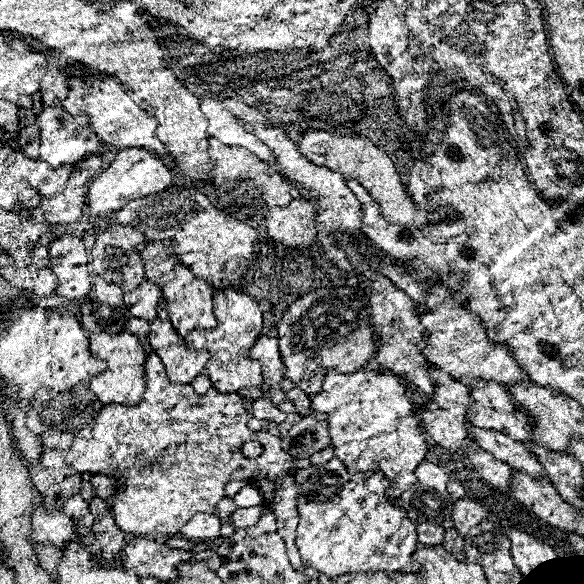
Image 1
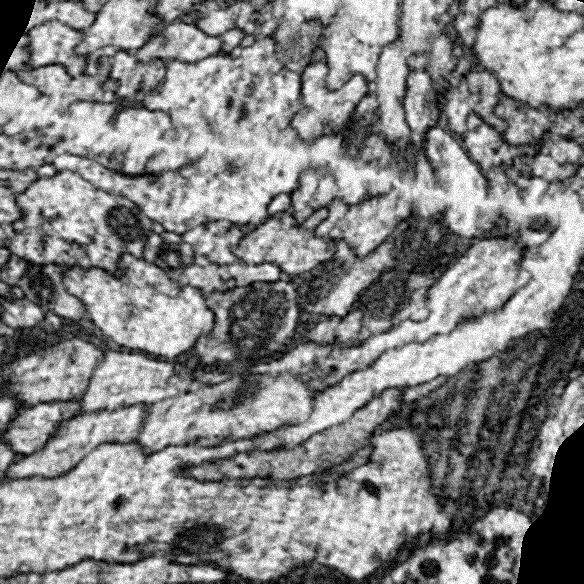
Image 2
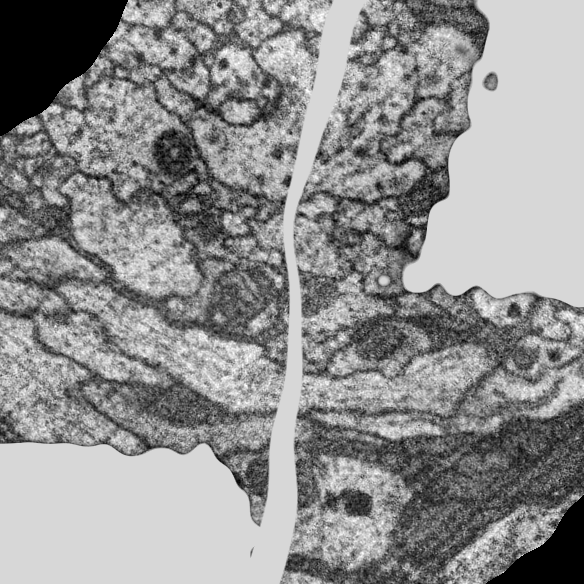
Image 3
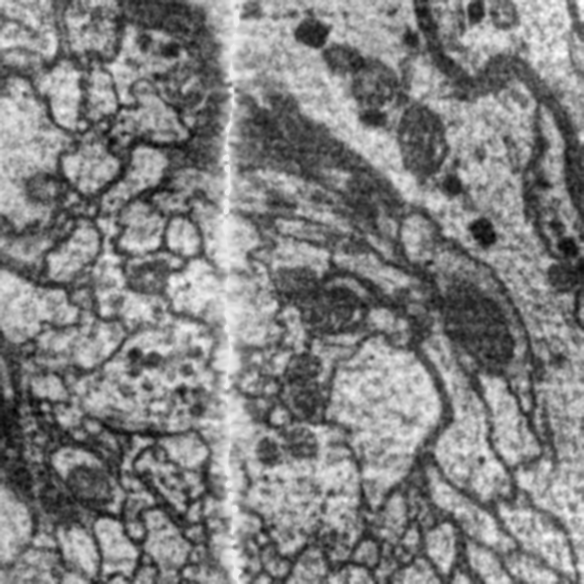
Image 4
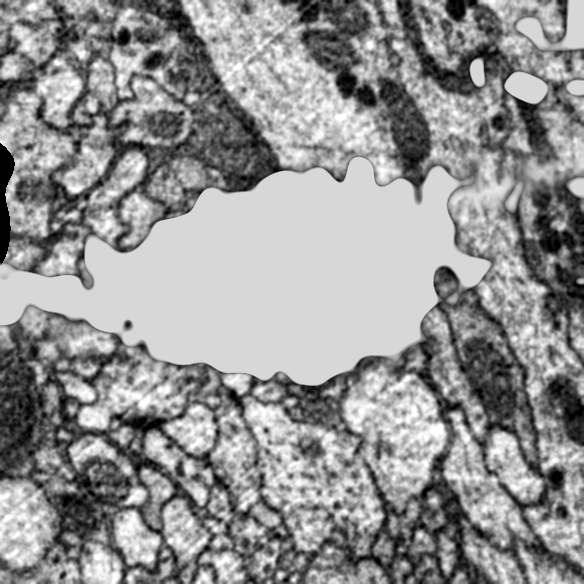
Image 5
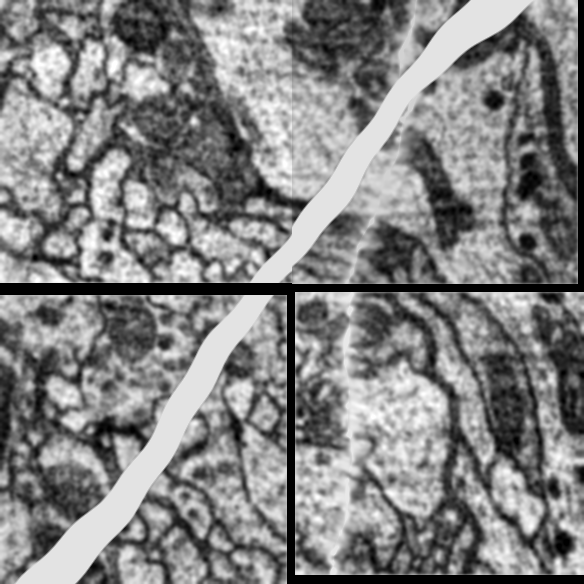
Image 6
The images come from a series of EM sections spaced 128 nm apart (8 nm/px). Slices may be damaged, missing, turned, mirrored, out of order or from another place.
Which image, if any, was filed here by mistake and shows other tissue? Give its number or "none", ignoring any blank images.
none

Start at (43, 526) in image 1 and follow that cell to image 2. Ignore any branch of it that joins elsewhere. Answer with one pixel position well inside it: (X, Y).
(179, 1)

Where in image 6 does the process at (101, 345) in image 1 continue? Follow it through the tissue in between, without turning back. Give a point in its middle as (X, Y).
(67, 334)

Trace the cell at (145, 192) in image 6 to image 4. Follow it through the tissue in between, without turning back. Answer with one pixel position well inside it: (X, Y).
(143, 230)

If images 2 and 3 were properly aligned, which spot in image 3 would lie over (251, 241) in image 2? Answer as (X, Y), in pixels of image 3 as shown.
(274, 215)

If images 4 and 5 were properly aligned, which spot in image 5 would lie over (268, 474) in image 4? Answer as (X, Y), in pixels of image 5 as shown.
(280, 477)

